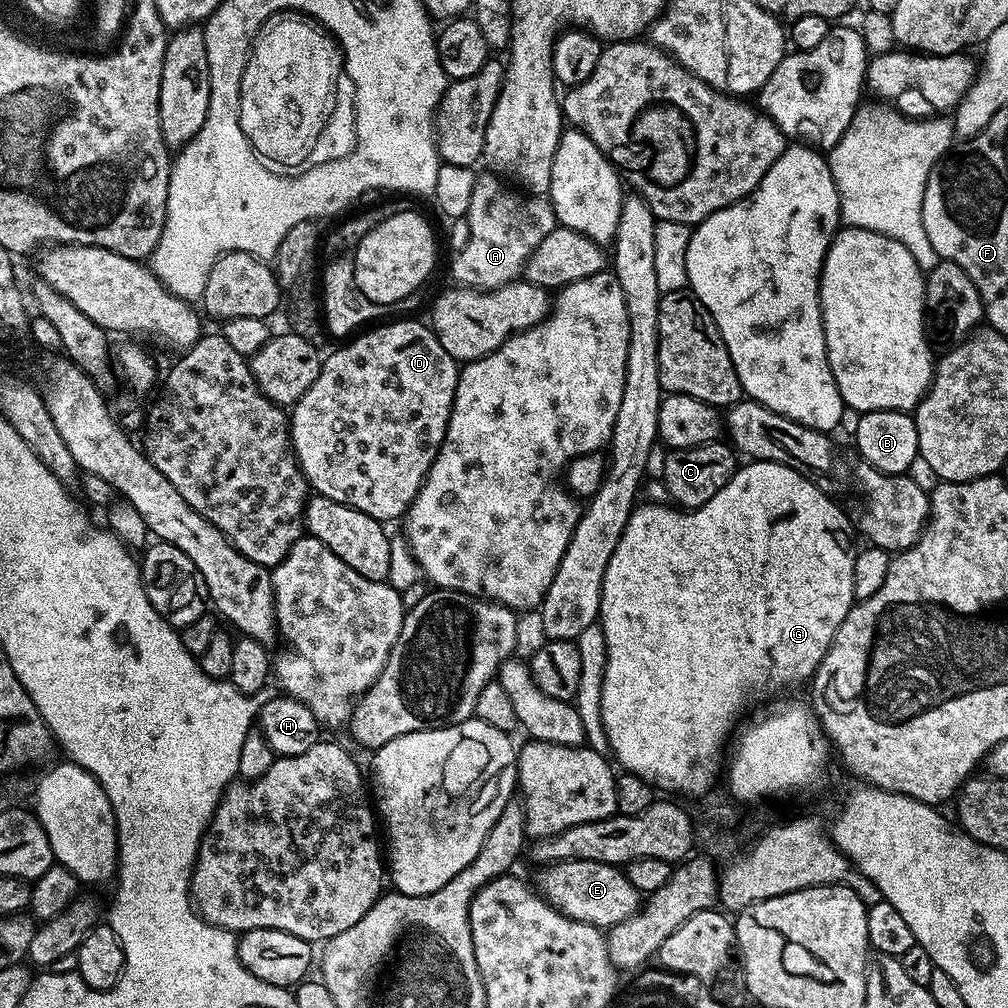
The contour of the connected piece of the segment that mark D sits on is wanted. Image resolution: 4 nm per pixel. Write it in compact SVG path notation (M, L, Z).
M396 320L393 324L383 324L376 326L381 326L381 328L373 327L371 330L361 331L359 335L345 343L349 343L345 348L338 349L333 356L325 355L323 357L320 373L318 378L314 378L310 390L306 390L306 394L302 394L302 398L291 405L290 431L296 460L300 463L304 477L308 479L309 489L315 495L325 496L334 502L342 502L346 506L354 506L358 510L362 510L362 514L370 514L370 518L389 522L388 520L396 519L399 521L407 513L408 507L412 505L414 498L420 493L420 487L424 485L424 480L428 476L430 466L438 454L440 444L444 441L444 435L448 429L452 403L454 402L454 390L460 377L460 368L455 358L446 354L446 350L442 350L442 342L438 342L435 332L427 323L419 324L416 320Z

